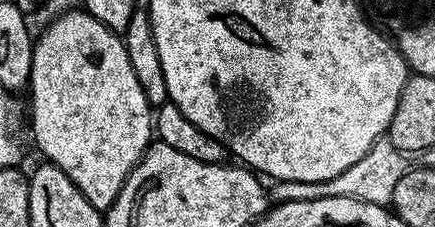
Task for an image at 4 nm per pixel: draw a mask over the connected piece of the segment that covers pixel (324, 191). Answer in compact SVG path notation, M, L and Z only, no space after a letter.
M379 140L372 144L372 148L368 148L368 152L364 152L364 156L360 156L360 160L356 160L356 164L352 164L352 168L344 168L340 176L332 176L332 180L323 182L275 181L269 187L268 198L274 204L321 198L355 198L368 204L389 207L394 201L396 183L408 169L406 158L407 155L394 147L389 140Z

